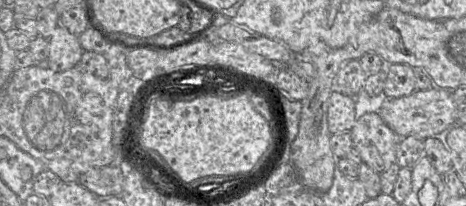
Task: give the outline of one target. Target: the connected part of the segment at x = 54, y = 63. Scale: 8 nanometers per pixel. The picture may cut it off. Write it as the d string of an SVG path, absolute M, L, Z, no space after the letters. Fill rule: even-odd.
M57 26L49 41L49 68L56 72L63 72L78 65L84 52L78 36L70 33L66 28Z

